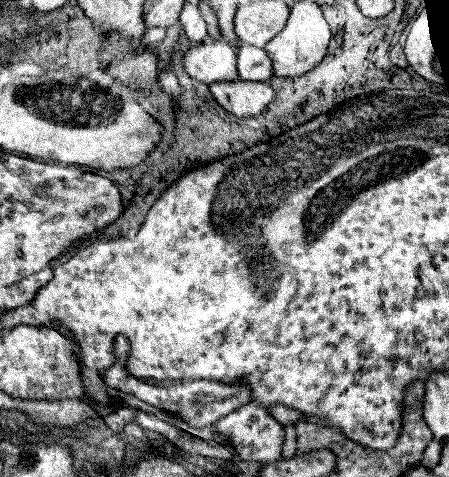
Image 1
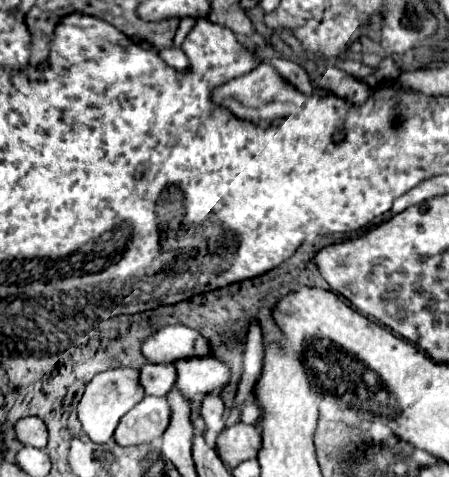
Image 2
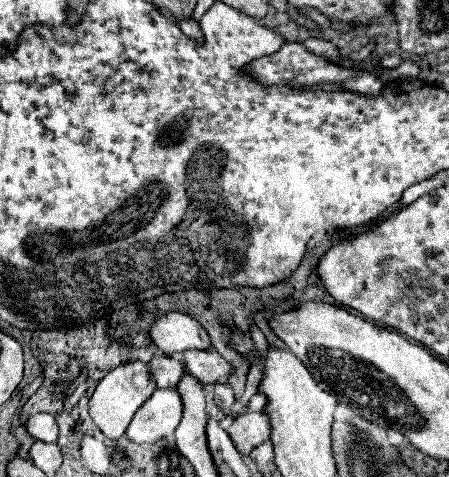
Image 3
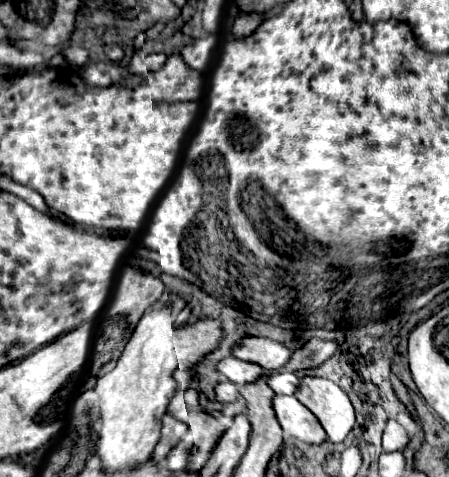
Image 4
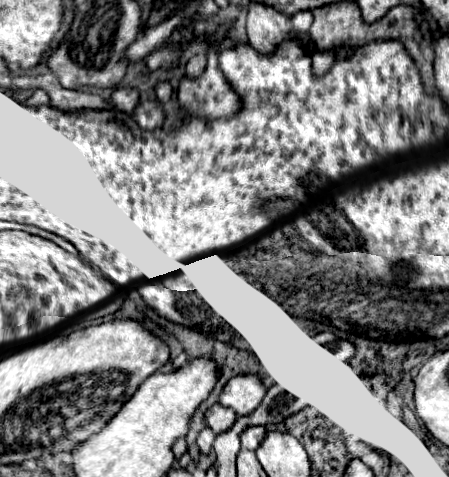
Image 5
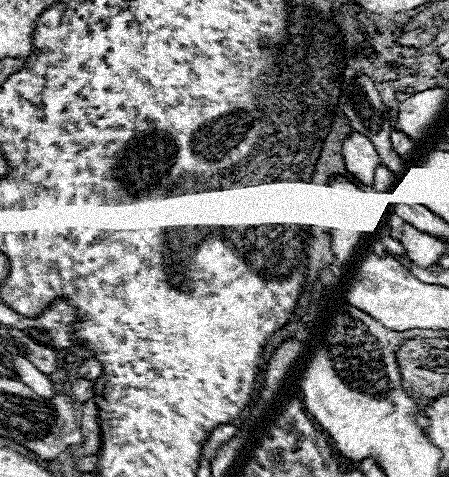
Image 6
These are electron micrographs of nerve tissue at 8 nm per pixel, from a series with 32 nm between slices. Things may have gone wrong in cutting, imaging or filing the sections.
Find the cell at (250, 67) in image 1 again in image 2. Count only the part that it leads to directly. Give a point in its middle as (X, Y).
(157, 380)

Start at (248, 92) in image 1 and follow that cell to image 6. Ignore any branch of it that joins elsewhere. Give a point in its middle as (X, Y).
(360, 158)

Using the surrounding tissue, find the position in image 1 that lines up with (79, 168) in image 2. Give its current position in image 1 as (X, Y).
(374, 283)

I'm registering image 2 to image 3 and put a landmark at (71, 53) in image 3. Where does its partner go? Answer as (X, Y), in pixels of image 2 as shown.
(38, 90)

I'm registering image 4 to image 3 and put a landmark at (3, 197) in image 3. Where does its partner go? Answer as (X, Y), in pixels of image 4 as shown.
(438, 207)

